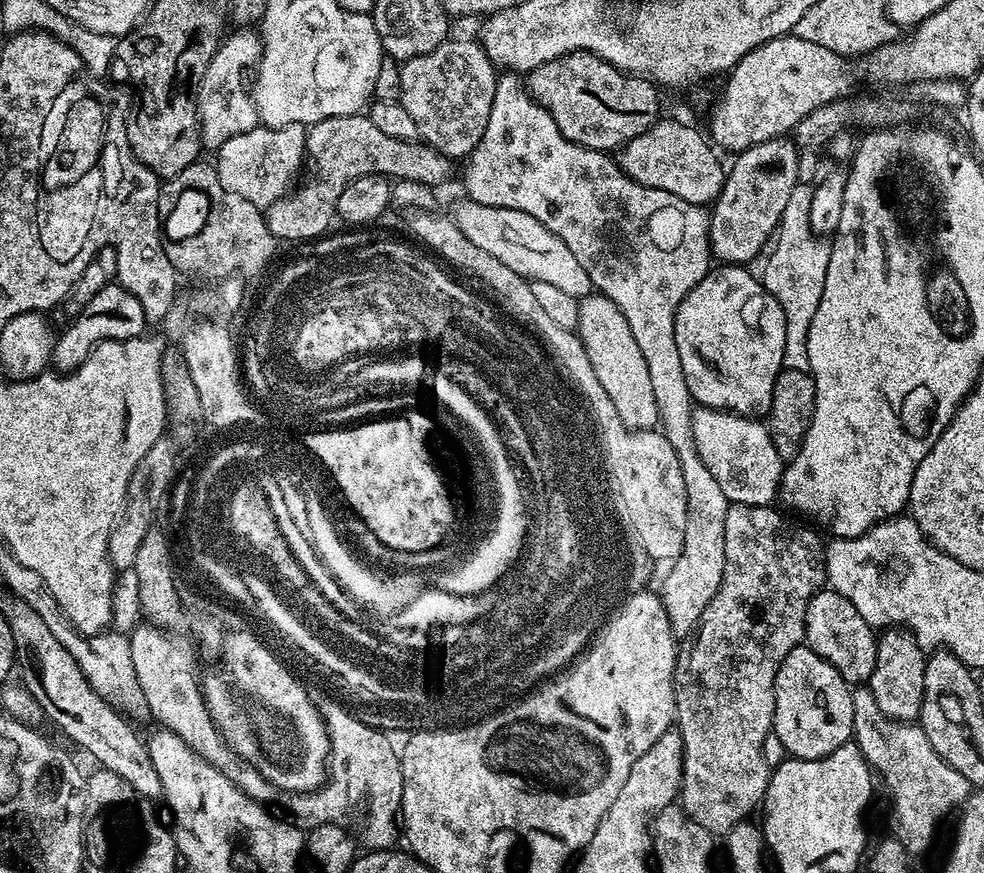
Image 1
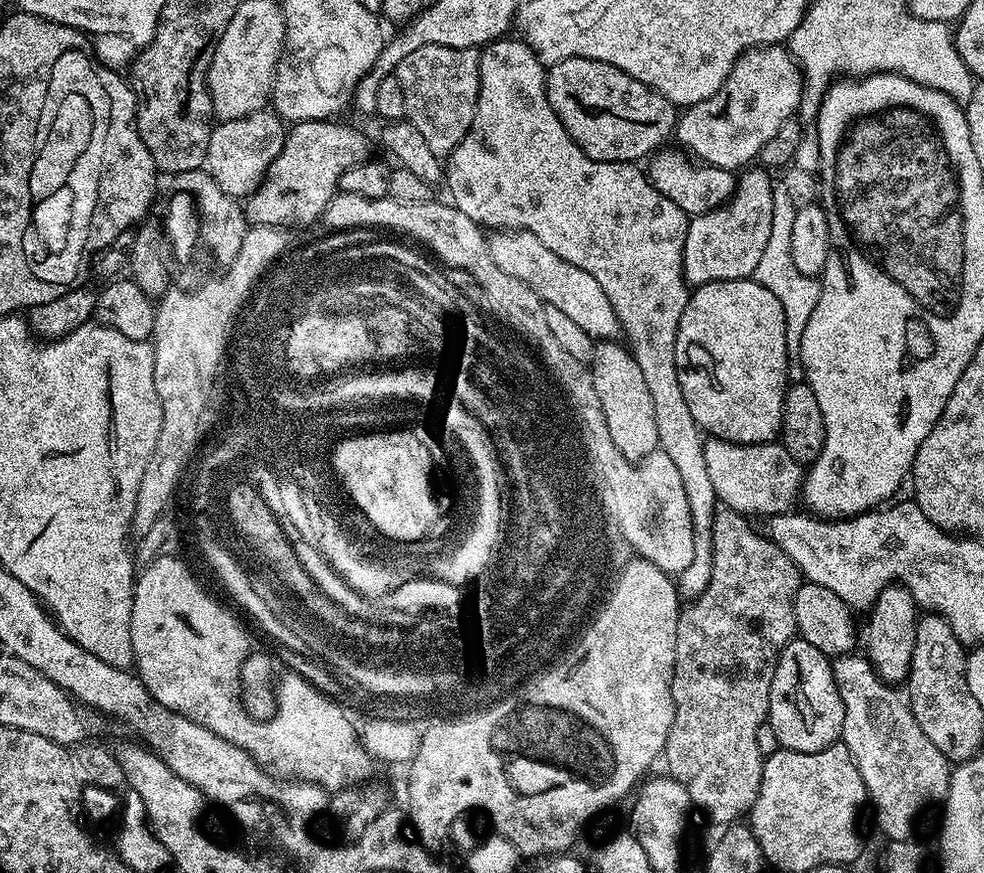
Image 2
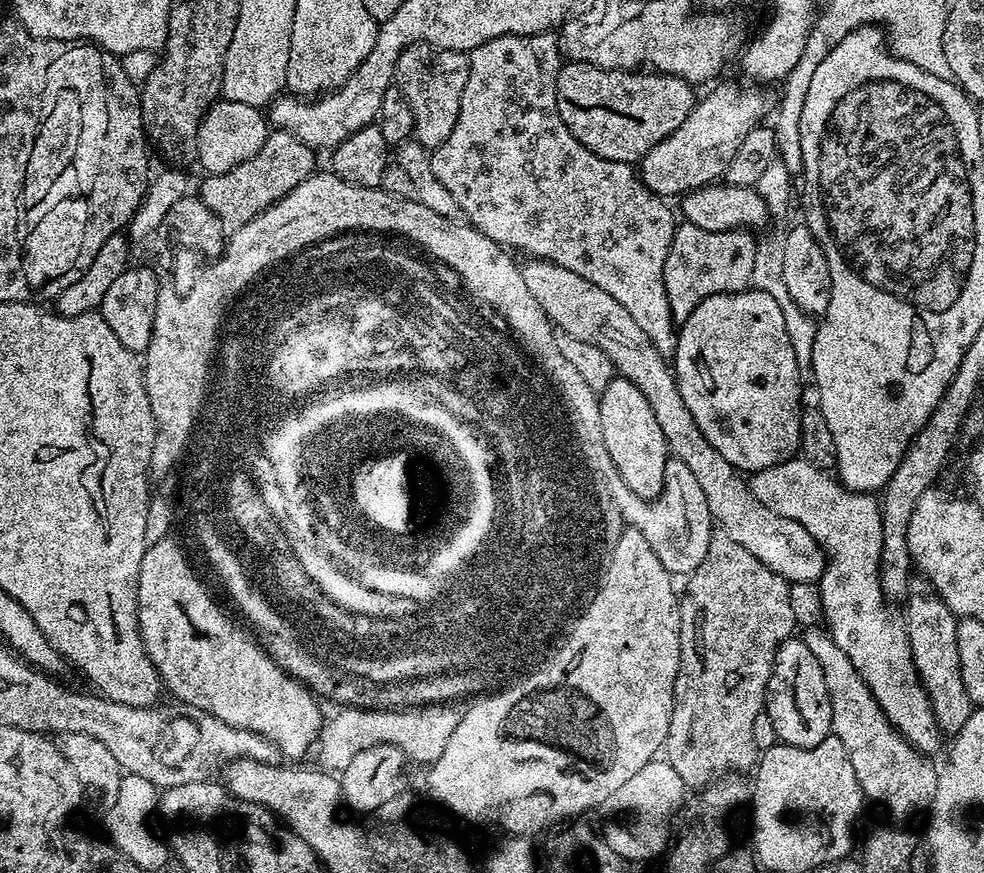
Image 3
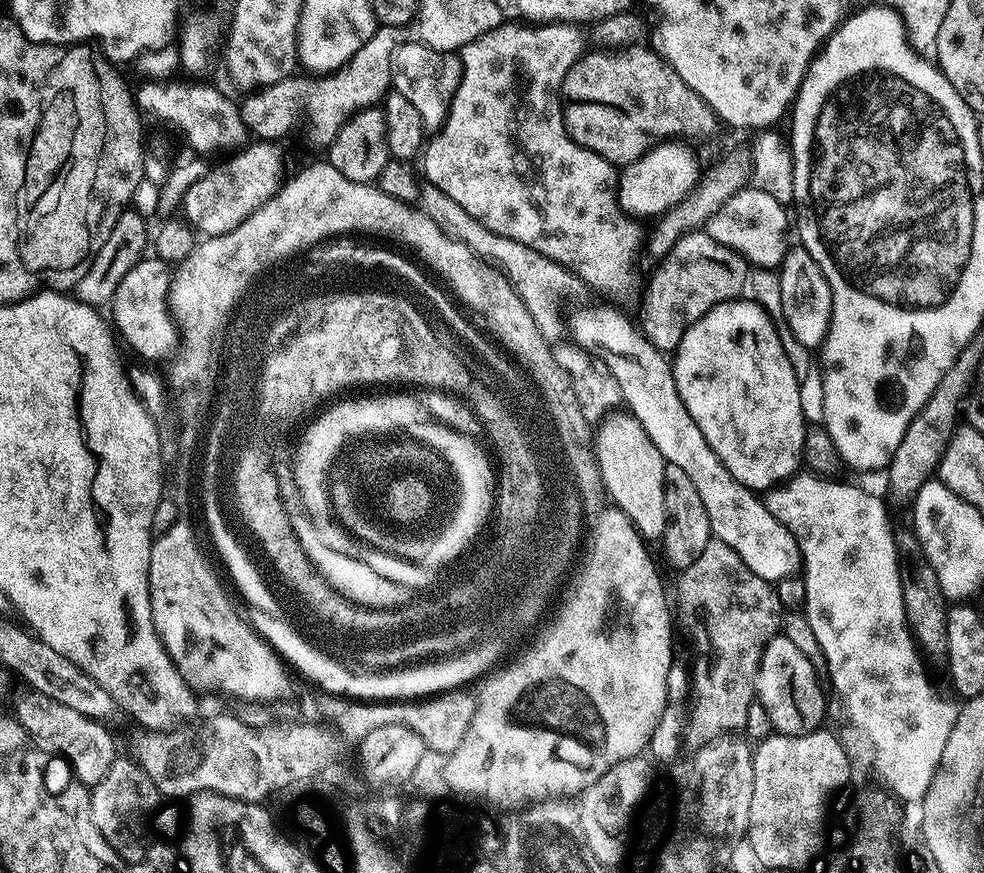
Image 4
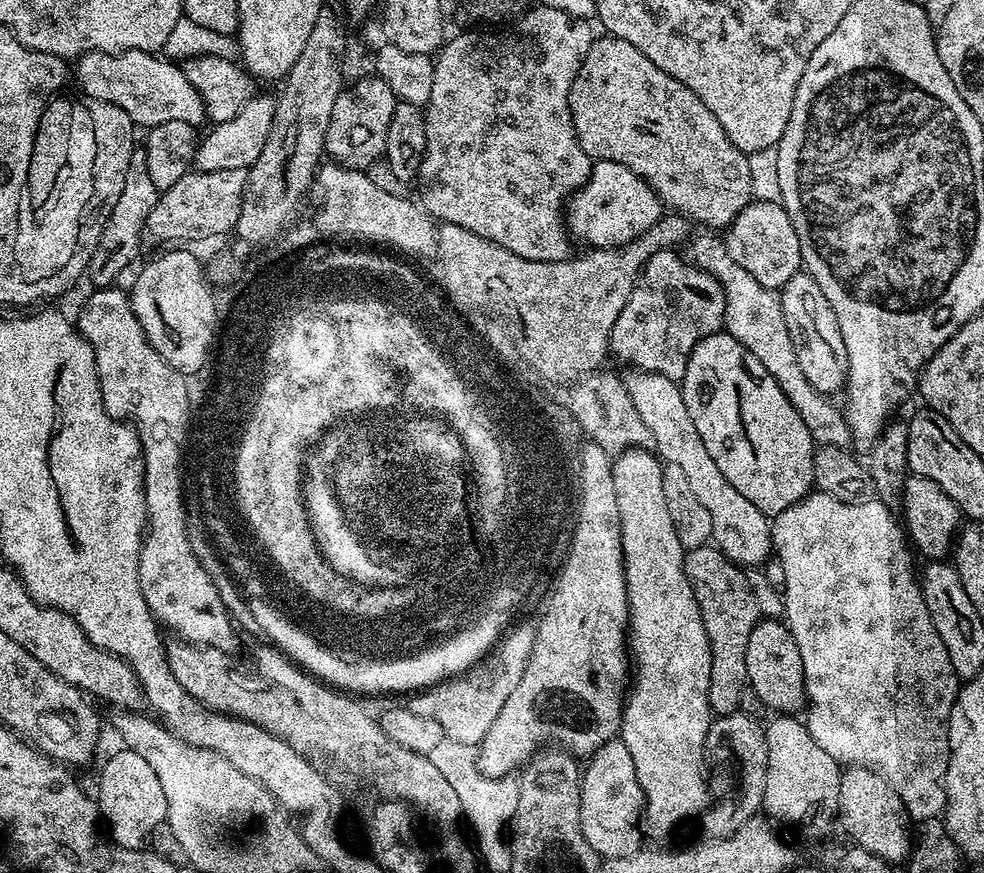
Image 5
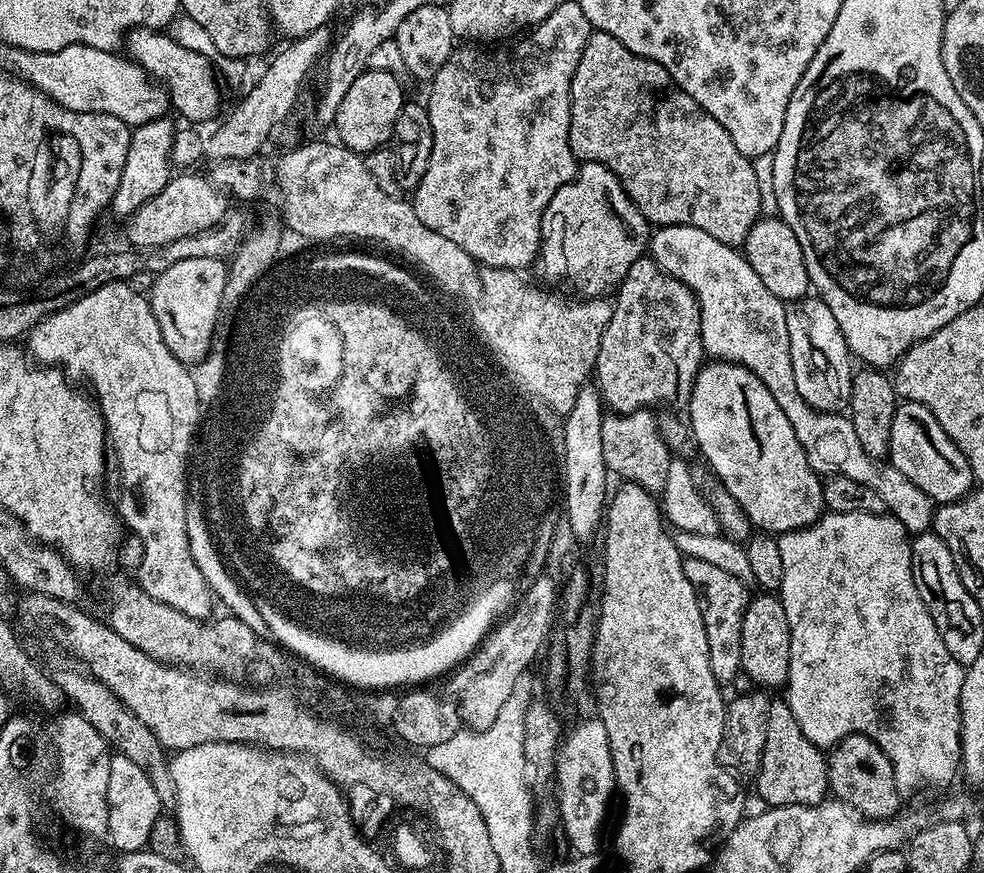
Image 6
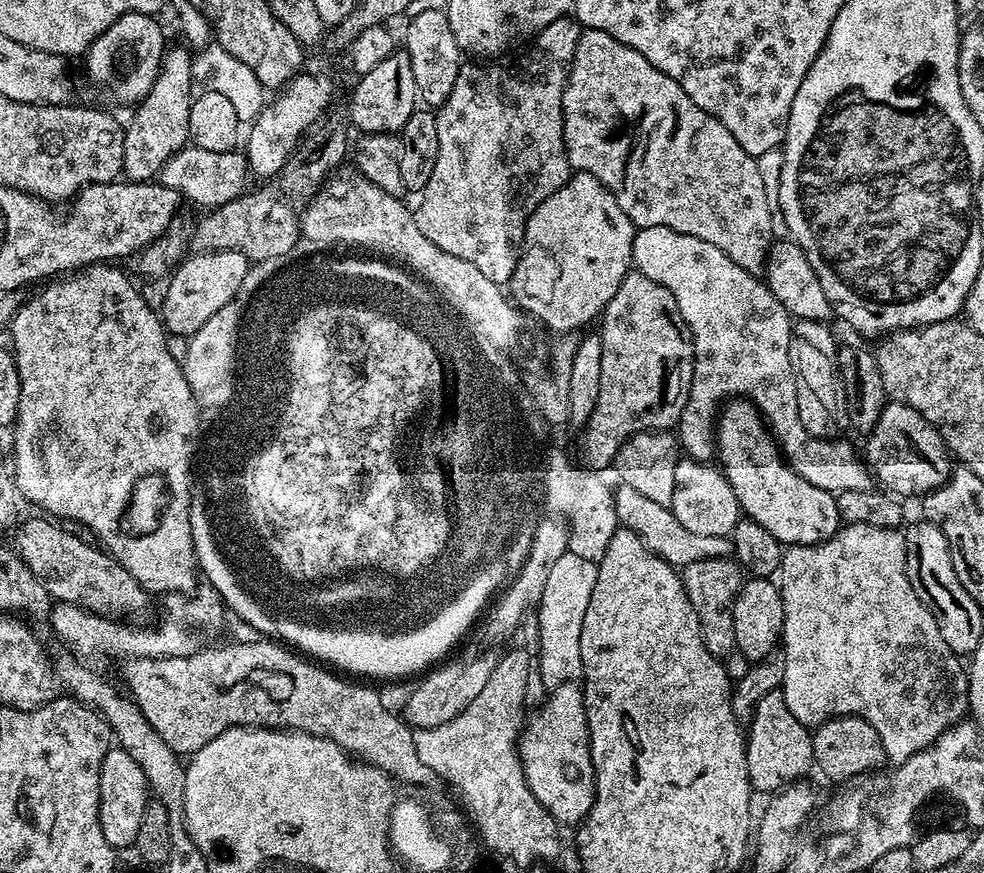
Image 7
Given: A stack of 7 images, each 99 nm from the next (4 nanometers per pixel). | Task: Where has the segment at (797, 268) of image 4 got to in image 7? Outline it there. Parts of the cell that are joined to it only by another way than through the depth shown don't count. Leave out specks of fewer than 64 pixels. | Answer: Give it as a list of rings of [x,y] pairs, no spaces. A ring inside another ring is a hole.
[[[796,320],[793,323],[790,338],[790,366],[796,383],[798,418],[802,418],[802,426],[811,436],[836,438],[843,433],[840,432],[843,428],[849,427],[848,407],[846,406],[846,390],[842,386],[842,378],[836,361],[838,343],[836,344],[828,327],[829,325],[823,320]]]

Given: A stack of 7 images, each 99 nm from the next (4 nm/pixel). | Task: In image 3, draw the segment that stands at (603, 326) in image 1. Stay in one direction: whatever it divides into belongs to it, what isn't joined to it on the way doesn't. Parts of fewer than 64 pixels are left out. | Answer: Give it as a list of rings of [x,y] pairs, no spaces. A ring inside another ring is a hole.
[[[616,374],[603,392],[599,393],[598,405],[602,442],[610,462],[620,475],[621,482],[635,496],[643,500],[652,499],[663,484],[664,467],[670,459],[670,453],[664,436],[653,418],[653,412],[649,410],[649,403],[632,382]]]

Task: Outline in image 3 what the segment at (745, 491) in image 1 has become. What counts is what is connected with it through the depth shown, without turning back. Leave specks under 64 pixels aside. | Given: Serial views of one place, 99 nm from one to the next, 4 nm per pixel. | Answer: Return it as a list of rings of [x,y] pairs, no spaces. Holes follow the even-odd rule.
[[[789,458],[761,472],[751,473],[747,485],[754,498],[762,502],[762,506],[774,510],[774,514],[782,514],[782,518],[790,518],[790,522],[798,522],[798,526],[802,526],[806,534],[813,536],[826,553],[824,572],[819,578],[818,587],[822,620],[824,624],[828,623],[827,635],[832,637],[832,641],[846,654],[846,658],[850,658],[854,670],[858,670],[858,674],[874,694],[878,706],[897,732],[905,736],[920,752],[932,754],[940,744],[942,733],[936,726],[928,695],[920,684],[919,674],[916,673],[908,635],[904,633],[897,617],[895,620],[888,613],[889,605],[880,585],[880,551],[884,531],[879,503],[867,492],[851,492],[835,475],[799,458]]]

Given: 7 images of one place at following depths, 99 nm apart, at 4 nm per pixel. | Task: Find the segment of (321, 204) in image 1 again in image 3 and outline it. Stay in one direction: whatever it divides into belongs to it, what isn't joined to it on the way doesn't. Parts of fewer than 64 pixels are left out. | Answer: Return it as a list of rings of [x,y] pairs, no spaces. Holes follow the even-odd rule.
[[[279,130],[269,131],[266,142],[254,158],[246,158],[234,170],[222,174],[208,174],[200,184],[198,195],[208,209],[219,218],[221,225],[240,228],[262,214],[271,204],[294,190],[307,176],[313,175],[317,153],[303,144],[294,134]]]

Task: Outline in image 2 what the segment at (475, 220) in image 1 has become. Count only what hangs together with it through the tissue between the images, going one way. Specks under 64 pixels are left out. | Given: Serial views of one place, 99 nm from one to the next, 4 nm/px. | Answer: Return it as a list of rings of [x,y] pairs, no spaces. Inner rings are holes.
[[[496,230],[488,236],[490,258],[501,270],[506,270],[510,278],[518,278],[534,294],[538,294],[545,304],[558,306],[564,311],[586,334],[599,338],[604,342],[612,342],[621,335],[620,320],[614,314],[614,306],[610,306],[610,298],[606,298],[606,290],[598,286],[598,281],[586,270],[578,270],[578,266],[570,266],[554,250],[549,250],[534,234],[519,230]]]

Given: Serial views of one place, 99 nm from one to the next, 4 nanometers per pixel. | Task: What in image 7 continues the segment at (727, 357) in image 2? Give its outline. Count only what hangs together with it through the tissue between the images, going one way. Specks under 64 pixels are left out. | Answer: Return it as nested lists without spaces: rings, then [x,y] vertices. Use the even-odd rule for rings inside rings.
[[[732,398],[719,409],[718,419],[714,424],[714,452],[718,460],[720,456],[719,467],[734,490],[734,498],[738,498],[741,513],[747,519],[758,522],[758,526],[770,530],[770,534],[778,538],[781,546],[821,544],[840,531],[842,521],[838,514],[836,496],[821,485],[806,482],[806,478],[802,478],[782,459],[779,444],[773,440],[764,417],[751,400]]]

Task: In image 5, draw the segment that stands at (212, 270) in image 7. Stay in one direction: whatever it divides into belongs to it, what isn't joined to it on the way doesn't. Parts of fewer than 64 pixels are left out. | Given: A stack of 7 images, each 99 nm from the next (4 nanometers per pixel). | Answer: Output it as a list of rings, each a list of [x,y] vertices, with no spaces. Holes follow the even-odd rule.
[[[176,246],[173,252],[164,252],[156,256],[136,276],[136,281],[130,287],[132,309],[154,350],[162,354],[169,363],[196,366],[199,360],[209,363],[210,353],[214,348],[214,341],[218,336],[218,311],[215,306],[213,290],[205,287],[202,278],[206,275],[205,265],[192,252],[183,252],[183,247]]]

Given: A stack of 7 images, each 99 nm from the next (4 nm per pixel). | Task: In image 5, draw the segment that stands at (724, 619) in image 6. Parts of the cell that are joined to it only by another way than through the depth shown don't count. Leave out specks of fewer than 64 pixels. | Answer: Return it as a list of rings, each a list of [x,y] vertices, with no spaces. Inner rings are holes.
[[[705,546],[687,549],[684,553],[684,573],[694,590],[710,642],[712,665],[708,701],[716,716],[725,716],[727,712],[739,709],[742,688],[748,684],[746,646],[750,642],[750,630],[754,630],[762,617],[754,602],[745,569],[732,563],[719,548]]]

